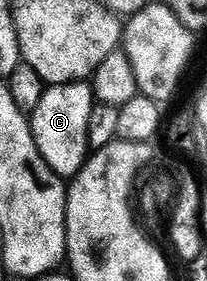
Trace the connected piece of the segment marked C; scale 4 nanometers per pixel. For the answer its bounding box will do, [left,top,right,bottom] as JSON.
[29,81,96,179]

